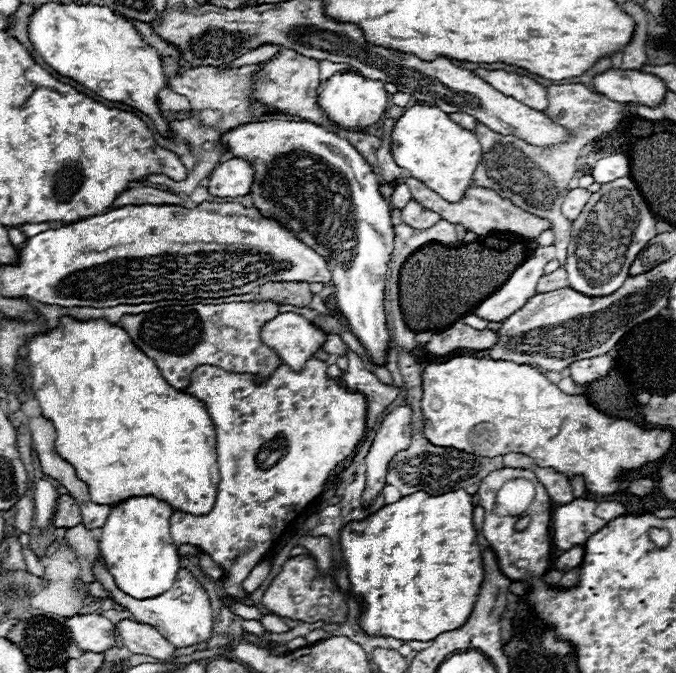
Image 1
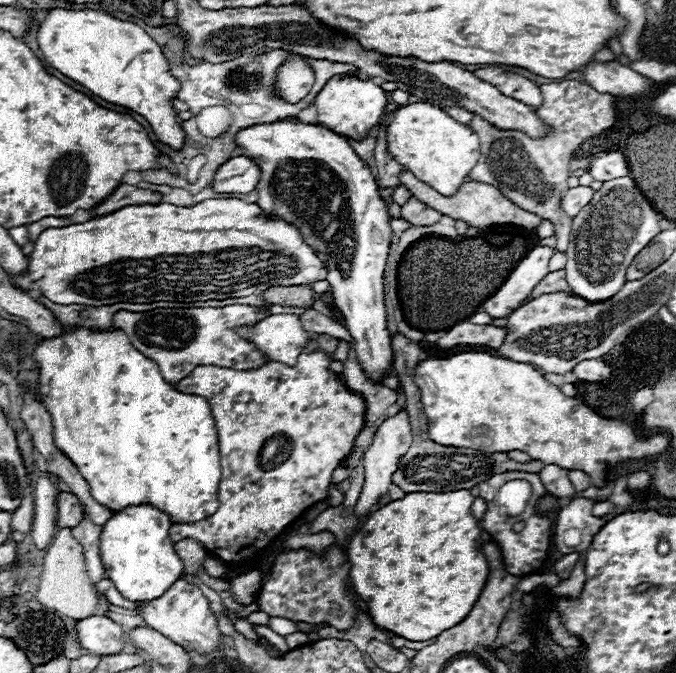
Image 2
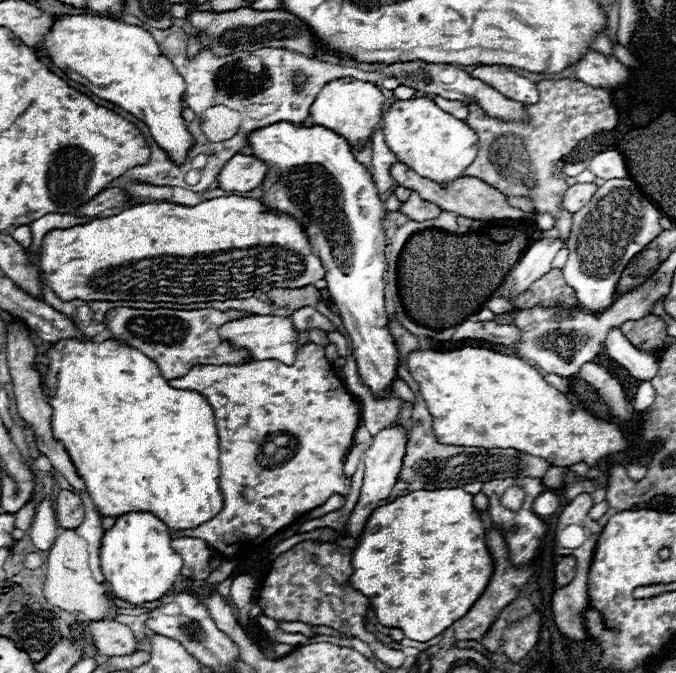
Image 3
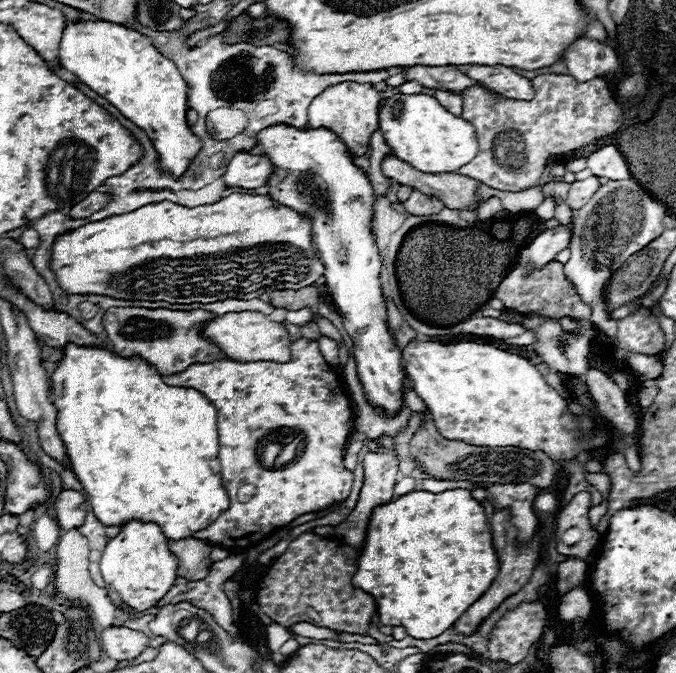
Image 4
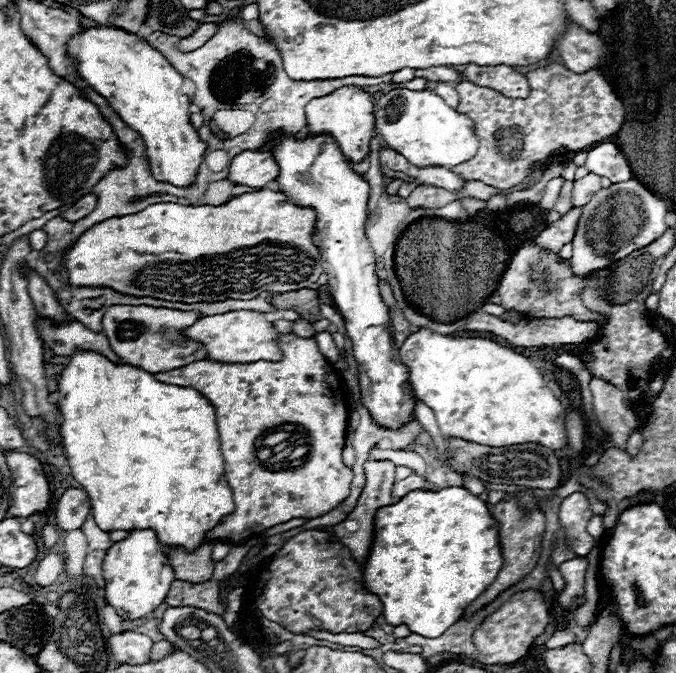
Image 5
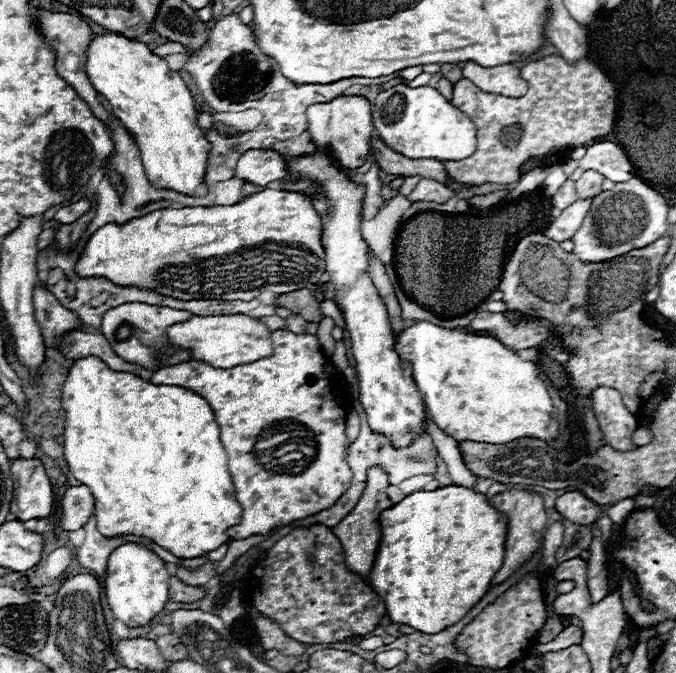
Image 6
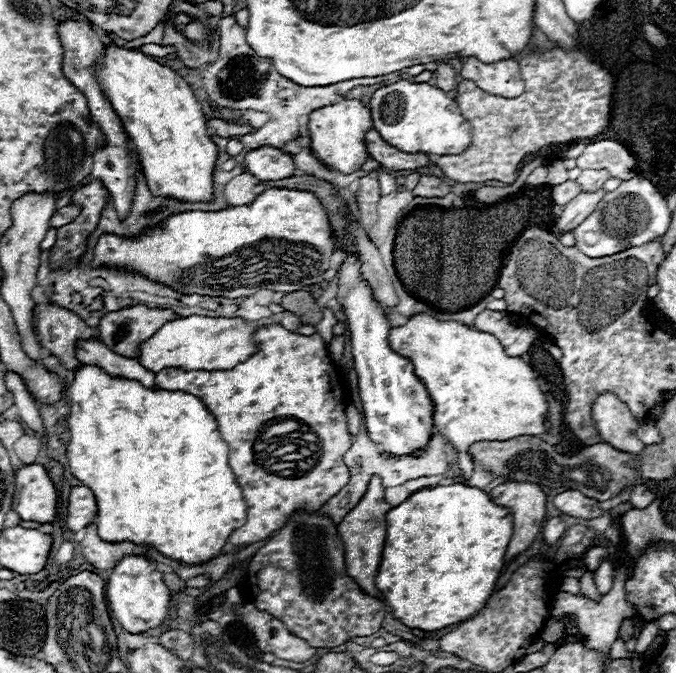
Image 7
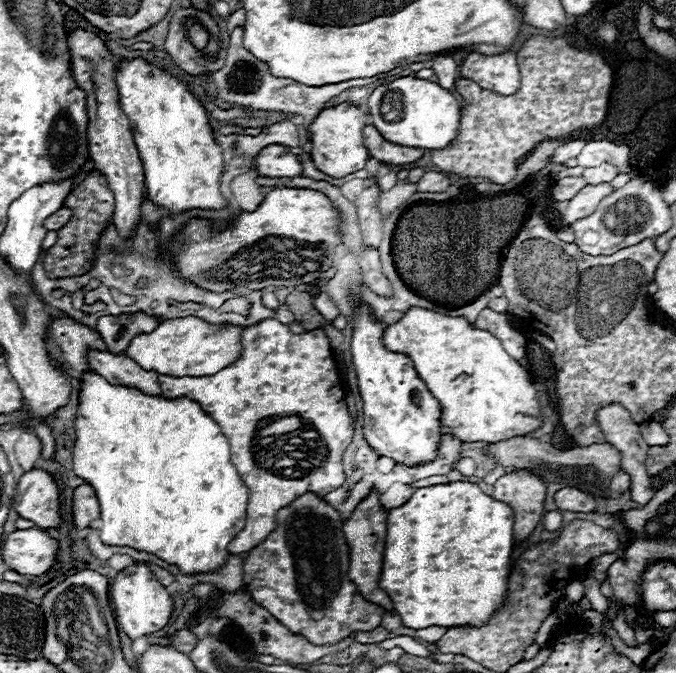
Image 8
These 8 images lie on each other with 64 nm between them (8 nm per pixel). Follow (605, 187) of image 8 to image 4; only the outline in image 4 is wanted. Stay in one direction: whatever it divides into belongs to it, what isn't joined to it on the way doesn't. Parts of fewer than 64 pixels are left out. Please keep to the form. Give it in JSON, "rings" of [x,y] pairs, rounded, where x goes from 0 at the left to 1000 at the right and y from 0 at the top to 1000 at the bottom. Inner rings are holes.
{"rings":[[[825,339],[825,342],[808,342],[802,345],[790,360],[775,368],[769,376],[769,383],[781,383],[787,398],[805,398],[811,389],[820,386],[820,380],[840,368],[843,360],[843,339]]]}

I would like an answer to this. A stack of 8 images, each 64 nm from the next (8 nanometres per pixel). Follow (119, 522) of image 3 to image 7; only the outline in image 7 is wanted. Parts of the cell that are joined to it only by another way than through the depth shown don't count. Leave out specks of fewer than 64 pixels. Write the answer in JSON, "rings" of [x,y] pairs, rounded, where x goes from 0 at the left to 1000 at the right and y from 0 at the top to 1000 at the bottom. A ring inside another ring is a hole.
{"rings":[[[180,826],[180,832],[166,844],[166,850],[157,859],[154,883],[169,918],[195,942],[234,933],[251,906],[251,877],[243,868],[240,850],[234,850],[231,838],[216,826]]]}

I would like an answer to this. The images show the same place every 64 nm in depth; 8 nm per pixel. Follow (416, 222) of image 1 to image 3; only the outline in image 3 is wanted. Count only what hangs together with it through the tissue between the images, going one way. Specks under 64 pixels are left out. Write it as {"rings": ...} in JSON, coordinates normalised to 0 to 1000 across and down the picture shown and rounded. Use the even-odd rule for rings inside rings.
{"rings":[[[615,285],[607,288],[607,294],[595,303],[595,318],[601,318],[612,330],[627,330],[627,327],[642,327],[651,321],[651,309],[645,303],[627,300]]]}

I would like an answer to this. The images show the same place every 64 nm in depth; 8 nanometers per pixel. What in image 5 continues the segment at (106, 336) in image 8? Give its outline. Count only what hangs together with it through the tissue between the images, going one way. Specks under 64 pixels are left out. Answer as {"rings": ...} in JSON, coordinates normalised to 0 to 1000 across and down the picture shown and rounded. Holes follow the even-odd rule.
{"rings":[[[163,455],[151,473],[151,490],[160,499],[166,520],[180,538],[210,544],[213,550],[234,556],[254,547],[269,547],[284,535],[308,532],[302,511],[287,508],[269,496],[293,473],[299,473],[299,467],[290,461],[272,464],[225,455]]]}

